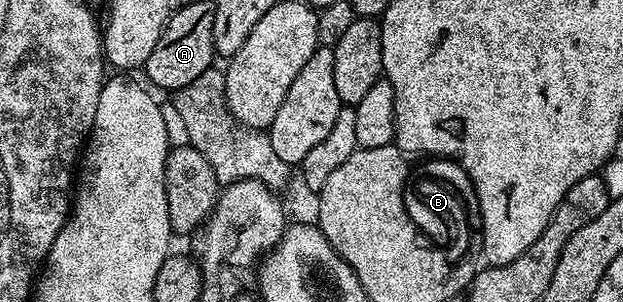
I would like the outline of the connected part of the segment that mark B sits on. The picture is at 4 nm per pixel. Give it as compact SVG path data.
M439 156L431 160L424 160L420 167L413 169L404 184L404 203L410 220L419 228L421 234L429 242L446 251L447 257L456 260L459 254L468 250L468 221L479 219L480 205L476 199L476 193L472 190L472 181L466 176L466 172L457 163Z

